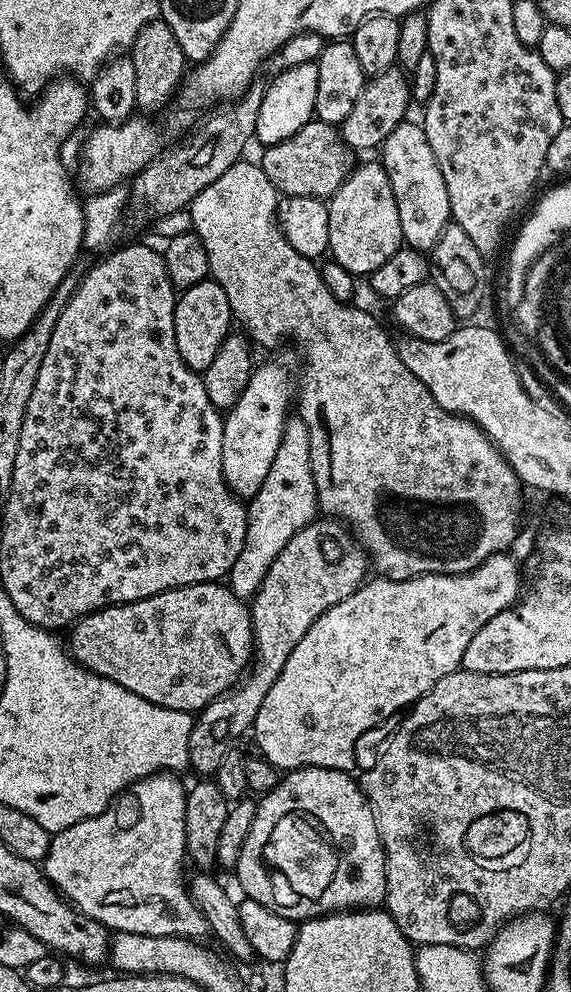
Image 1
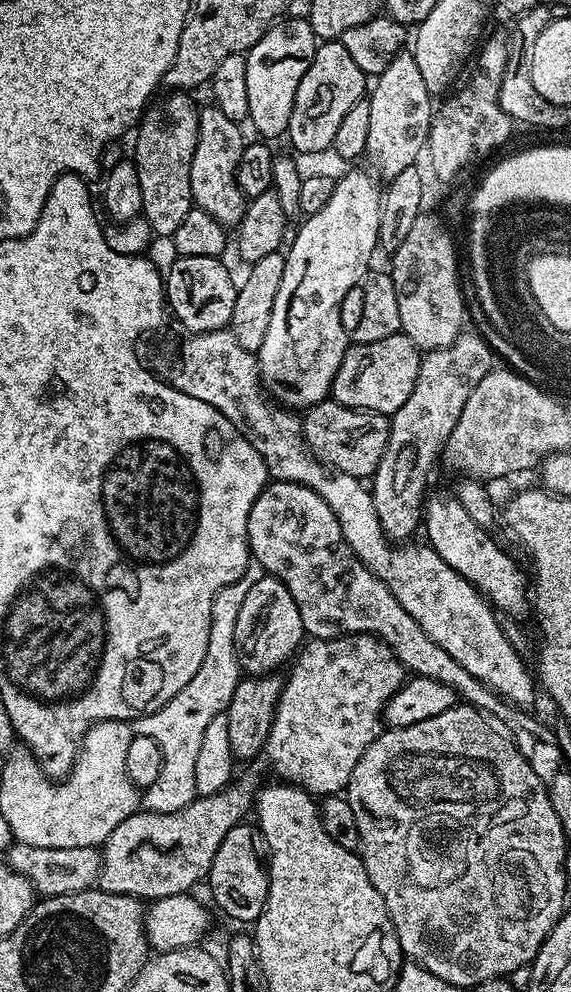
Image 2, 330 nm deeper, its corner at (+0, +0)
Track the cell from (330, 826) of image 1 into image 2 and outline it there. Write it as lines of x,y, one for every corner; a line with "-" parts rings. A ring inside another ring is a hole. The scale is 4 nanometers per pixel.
241,822
225,834
222,846
218,846
218,854
214,854
206,877
206,884
212,887
212,896
216,899
217,906
226,915
248,922
254,922
260,917
268,897
266,856
258,843
258,836
246,836
251,828
251,823

